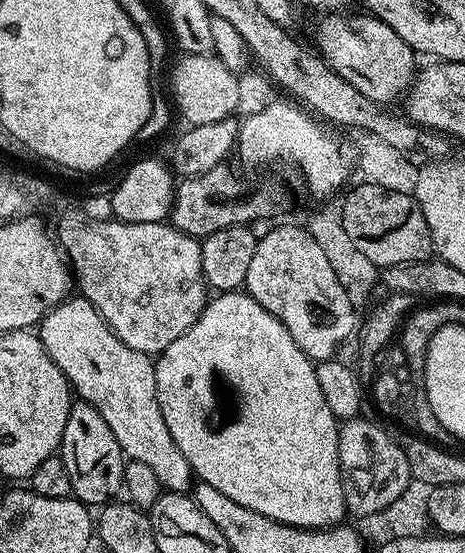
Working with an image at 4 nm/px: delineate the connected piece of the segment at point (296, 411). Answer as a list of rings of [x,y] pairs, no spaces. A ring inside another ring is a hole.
[[[244,290],[236,292],[222,292],[214,295],[206,303],[204,310],[197,316],[196,322],[167,350],[163,350],[156,357],[157,373],[157,397],[159,398],[159,410],[163,414],[163,422],[167,422],[167,430],[171,430],[171,438],[179,450],[183,450],[183,458],[191,466],[194,477],[200,483],[207,486],[215,486],[215,490],[227,494],[239,506],[247,506],[247,510],[255,510],[255,514],[263,514],[280,524],[295,526],[296,528],[332,528],[340,525],[344,516],[347,516],[345,507],[345,481],[341,479],[341,463],[337,453],[337,429],[339,421],[331,414],[331,406],[327,406],[327,400],[323,398],[323,392],[319,390],[319,380],[314,361],[309,359],[299,346],[295,346],[295,338],[287,334],[287,326],[275,318],[255,298],[251,298]]]

